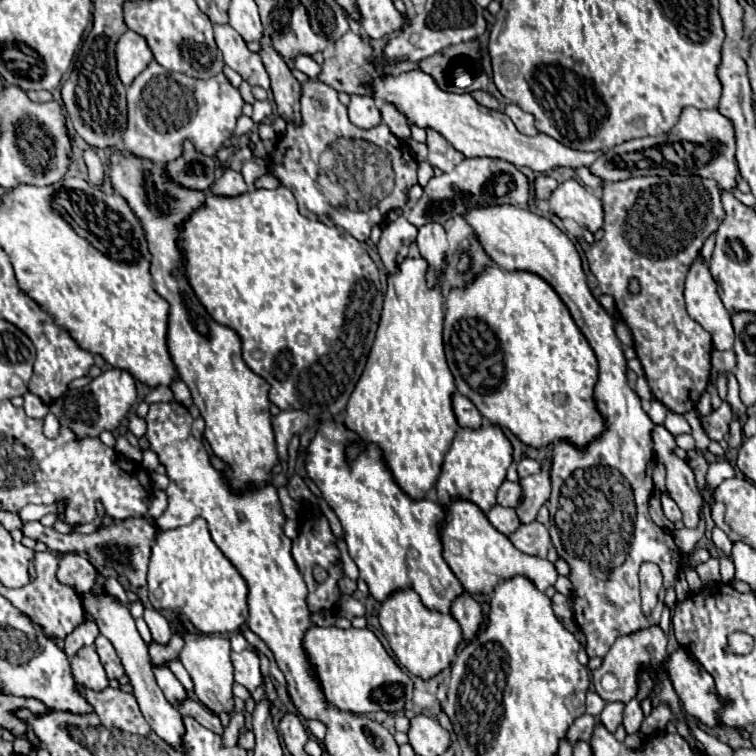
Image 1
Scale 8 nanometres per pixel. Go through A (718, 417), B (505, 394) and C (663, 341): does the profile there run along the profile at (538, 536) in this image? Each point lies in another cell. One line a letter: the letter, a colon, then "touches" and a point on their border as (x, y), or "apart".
A: apart
B: apart
C: apart

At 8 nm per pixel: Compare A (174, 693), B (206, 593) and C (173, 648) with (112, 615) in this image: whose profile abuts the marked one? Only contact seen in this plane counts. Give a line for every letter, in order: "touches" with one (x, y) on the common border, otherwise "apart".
A: touches (161, 689)
B: apart
C: touches (149, 655)

